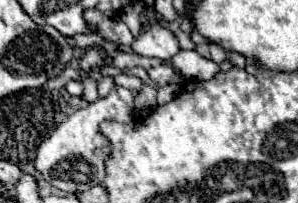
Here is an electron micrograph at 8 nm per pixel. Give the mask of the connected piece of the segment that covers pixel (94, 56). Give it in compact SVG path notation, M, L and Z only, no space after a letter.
M89 48L87 54L85 54L83 60L81 60L81 68L83 68L85 72L89 72L95 80L99 80L99 78L101 78L101 70L99 70L101 62L105 62L105 54L99 52L99 50L95 50L95 48Z

